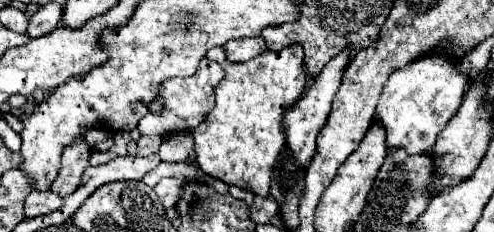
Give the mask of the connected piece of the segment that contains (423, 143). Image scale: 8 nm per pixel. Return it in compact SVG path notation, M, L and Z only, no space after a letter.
M443 53L421 57L411 65L395 71L379 97L373 121L385 129L387 149L401 147L409 155L423 155L431 151L437 135L445 129L451 117L457 113L465 95L467 75L459 73L455 61L447 61Z

